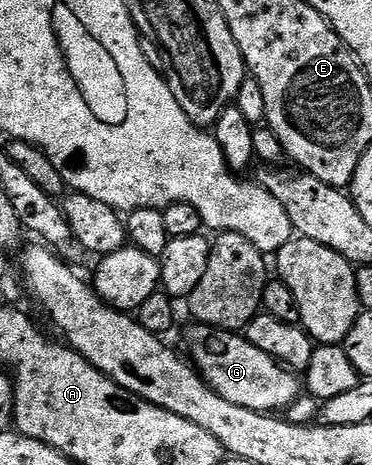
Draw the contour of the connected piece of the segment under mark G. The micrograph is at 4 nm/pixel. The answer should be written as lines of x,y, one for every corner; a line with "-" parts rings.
191,325
187,331
187,343
191,346
190,358
195,370
217,394
225,397
225,401
233,401
233,405
264,413
283,413
301,394
300,376
269,357
269,353
261,353
261,349
242,334

